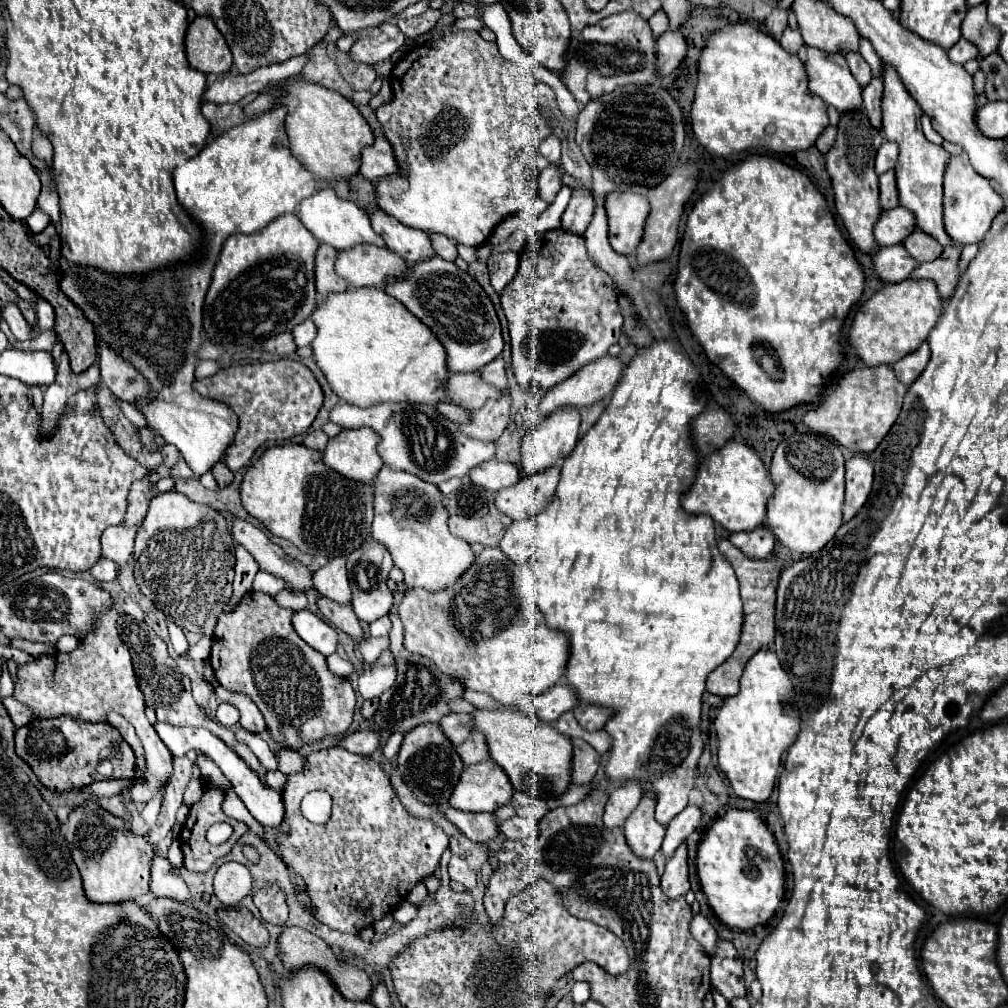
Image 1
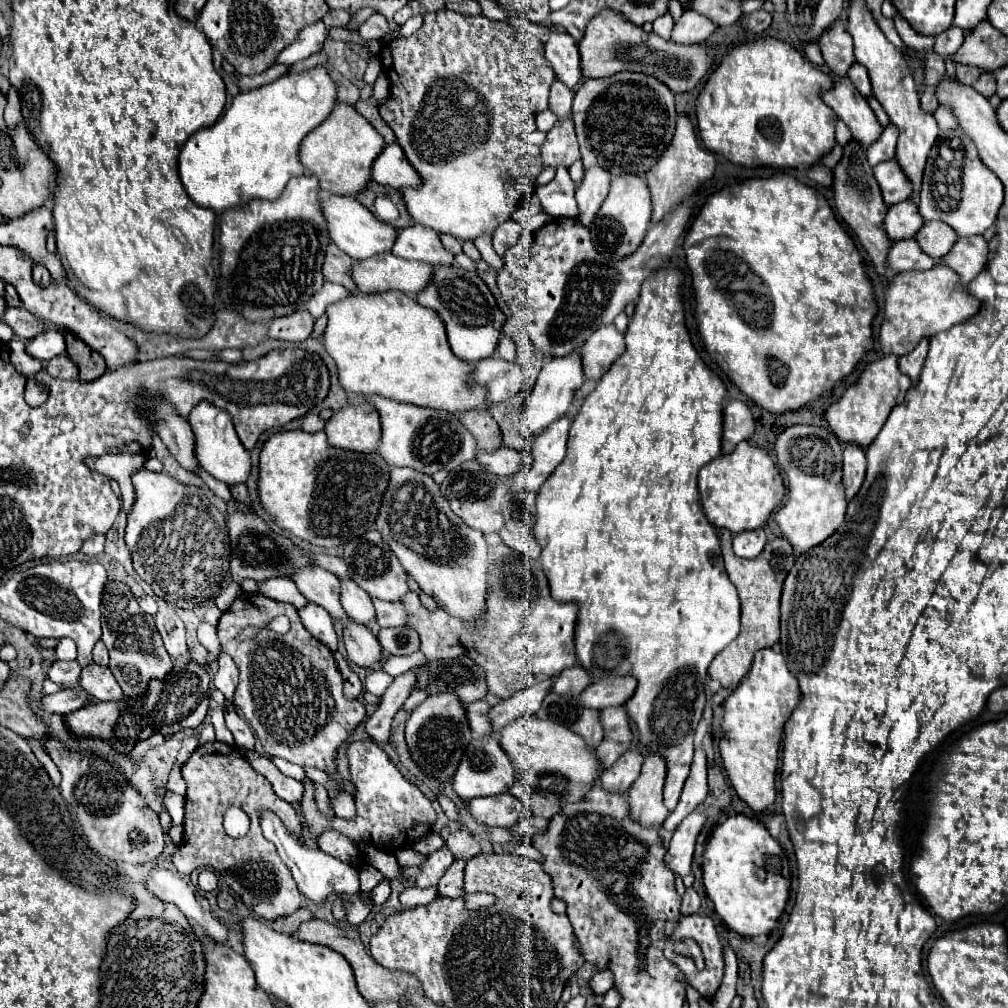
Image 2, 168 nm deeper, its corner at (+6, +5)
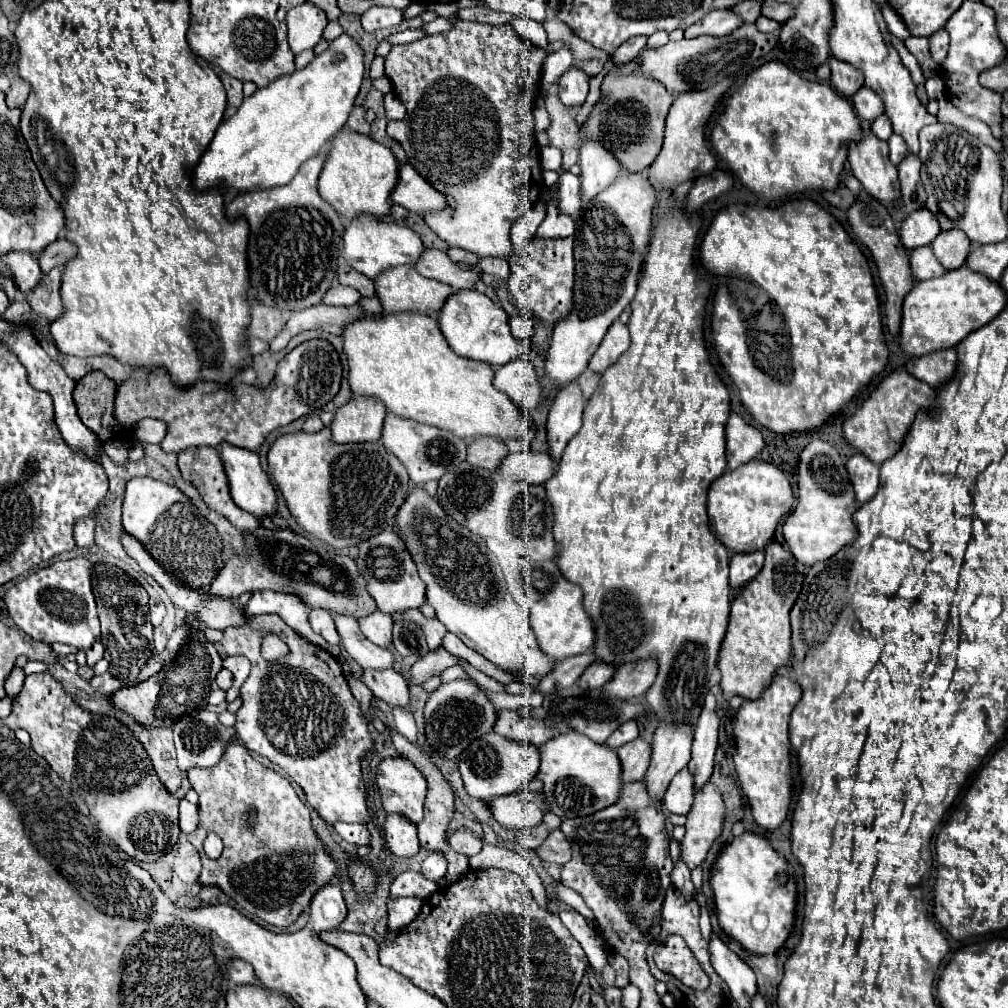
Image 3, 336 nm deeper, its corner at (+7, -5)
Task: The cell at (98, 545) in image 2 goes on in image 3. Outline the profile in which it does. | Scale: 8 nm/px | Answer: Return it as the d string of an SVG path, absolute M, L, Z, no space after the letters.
M80 520L74 526L74 540L80 548L92 548L94 542L94 520Z

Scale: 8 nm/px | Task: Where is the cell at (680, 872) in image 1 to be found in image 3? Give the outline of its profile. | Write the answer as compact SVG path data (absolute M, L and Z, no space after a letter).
M706 784L702 792L696 792L694 804L686 818L688 822L684 826L684 840L680 842L680 858L690 870L694 870L706 858L712 842L722 832L724 804L720 790L712 784Z

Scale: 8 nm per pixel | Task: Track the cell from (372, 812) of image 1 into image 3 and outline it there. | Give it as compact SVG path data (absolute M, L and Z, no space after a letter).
M396 756L380 760L376 768L376 786L386 814L398 812L414 824L422 822L426 780L406 758Z

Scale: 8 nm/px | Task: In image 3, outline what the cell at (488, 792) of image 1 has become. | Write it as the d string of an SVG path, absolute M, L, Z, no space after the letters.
M494 732L474 740L460 756L460 774L464 780L464 788L468 796L478 800L492 800L498 796L512 794L516 790L522 790L530 778L538 772L540 756L538 748L534 744L518 744L512 740L506 740L504 736L498 736Z

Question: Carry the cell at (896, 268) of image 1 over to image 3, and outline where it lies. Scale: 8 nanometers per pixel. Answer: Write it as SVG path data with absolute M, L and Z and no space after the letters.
M930 246L910 250L908 258L910 258L910 268L912 268L914 280L930 280L930 278L938 278L938 276L942 276L946 272L938 264L938 260L934 258Z

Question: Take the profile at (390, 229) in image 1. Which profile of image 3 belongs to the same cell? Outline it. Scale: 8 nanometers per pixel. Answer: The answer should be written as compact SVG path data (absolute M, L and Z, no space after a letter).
M426 248L422 252L422 256L418 256L414 268L418 274L446 282L454 290L474 288L474 282L480 278L478 272L466 270L466 268L454 264L442 250L434 250L434 248Z

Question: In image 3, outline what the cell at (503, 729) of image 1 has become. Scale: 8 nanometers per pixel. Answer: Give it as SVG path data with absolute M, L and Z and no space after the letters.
M580 732L556 734L540 750L540 770L536 774L542 780L542 794L548 808L560 818L576 818L594 814L610 806L620 792L620 764L616 752L606 744L594 744Z

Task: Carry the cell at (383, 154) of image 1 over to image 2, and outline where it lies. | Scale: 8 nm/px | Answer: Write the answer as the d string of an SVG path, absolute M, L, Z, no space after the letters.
M397 142L387 144L373 162L373 180L397 190L421 186L419 172L407 162L407 156Z

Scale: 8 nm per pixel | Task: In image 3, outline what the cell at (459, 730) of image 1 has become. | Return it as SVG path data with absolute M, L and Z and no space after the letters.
M498 710L496 712L496 724L492 732L516 740L516 742L532 742L532 744L544 744L550 740L552 732L544 726L542 720L534 720L528 716L522 716L512 710Z

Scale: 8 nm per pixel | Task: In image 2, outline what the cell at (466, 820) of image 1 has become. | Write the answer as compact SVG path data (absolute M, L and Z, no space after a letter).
M509 792L497 794L497 796L487 796L487 798L473 798L467 802L471 814L489 826L503 826L511 828L519 820L531 816L531 810L515 796Z

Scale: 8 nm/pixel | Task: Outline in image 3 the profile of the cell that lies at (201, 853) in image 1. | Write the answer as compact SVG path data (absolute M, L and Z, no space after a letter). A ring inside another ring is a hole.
M238 740L226 744L218 764L210 768L194 766L186 776L200 796L198 828L188 834L202 860L198 882L218 886L246 916L258 916L280 928L290 926L308 908L314 892L322 884L334 882L336 874L336 864L312 832L306 804L282 774L254 760ZM250 806L258 810L254 832L246 830L246 810ZM210 832L218 834L224 842L224 852L218 860L210 860L202 848Z

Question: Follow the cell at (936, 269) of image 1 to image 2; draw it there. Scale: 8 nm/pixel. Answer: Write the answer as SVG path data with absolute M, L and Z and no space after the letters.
M961 236L947 258L941 258L939 264L953 268L963 284L969 284L983 270L983 262L987 262L987 240L983 236Z

